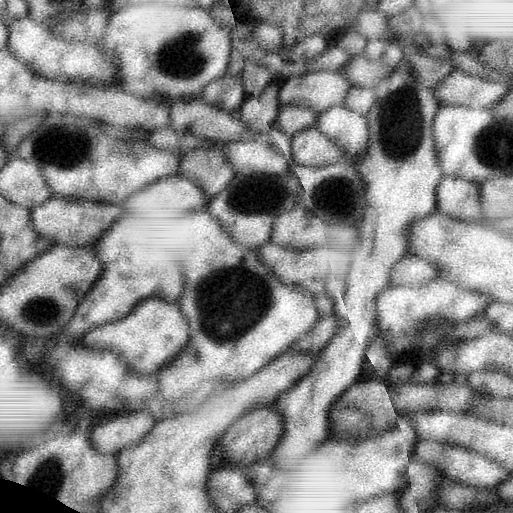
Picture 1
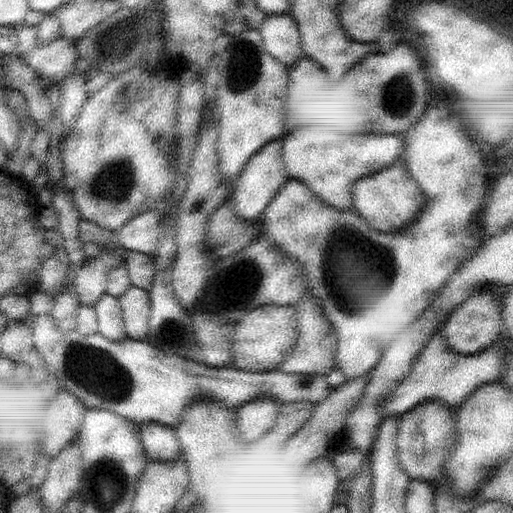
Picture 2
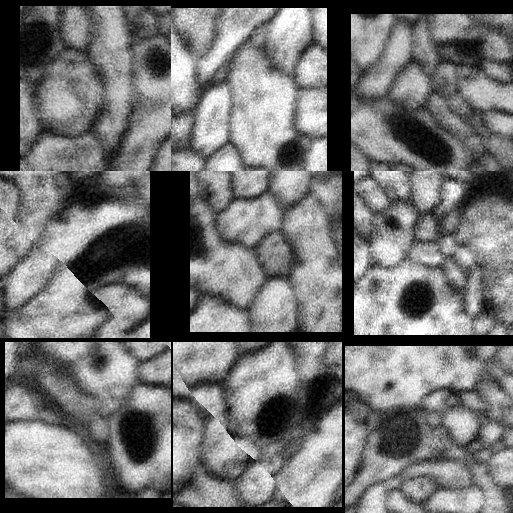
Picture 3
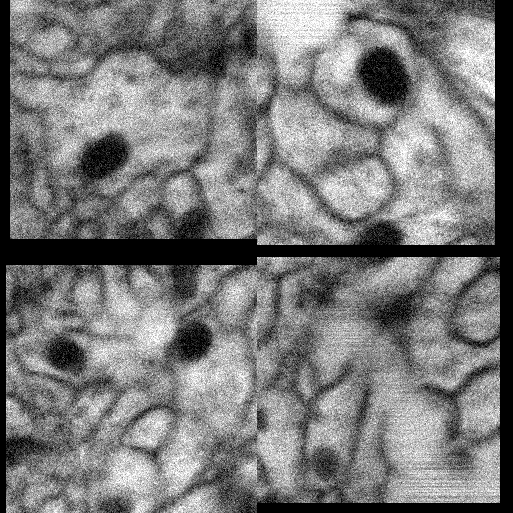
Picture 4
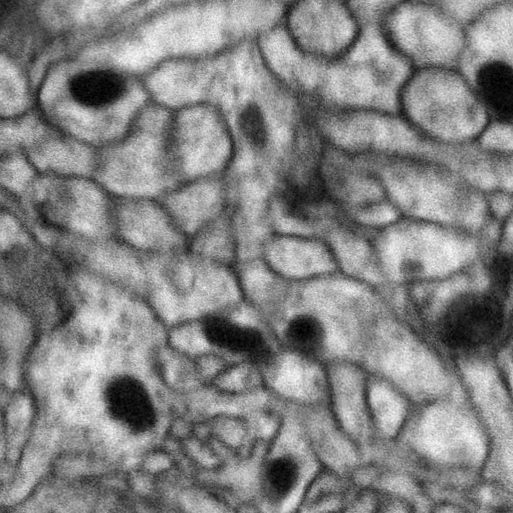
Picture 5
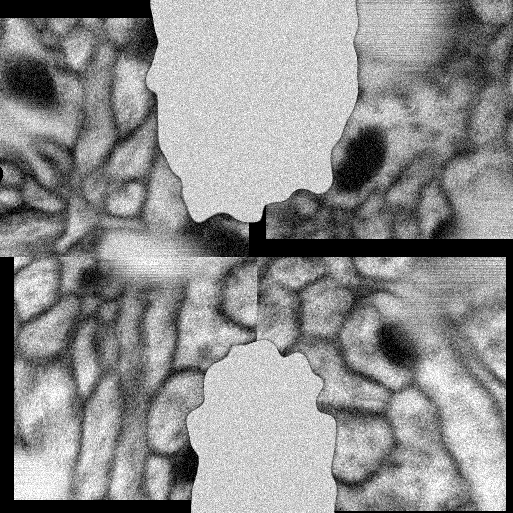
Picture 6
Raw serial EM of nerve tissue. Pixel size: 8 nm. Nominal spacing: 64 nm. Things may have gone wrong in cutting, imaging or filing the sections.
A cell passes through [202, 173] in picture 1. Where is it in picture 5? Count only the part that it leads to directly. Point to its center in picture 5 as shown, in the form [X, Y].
[216, 242]

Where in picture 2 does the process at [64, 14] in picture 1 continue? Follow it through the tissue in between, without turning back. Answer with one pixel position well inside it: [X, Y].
[81, 16]

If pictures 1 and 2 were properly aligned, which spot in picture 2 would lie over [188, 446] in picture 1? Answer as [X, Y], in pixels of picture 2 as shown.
[489, 271]

